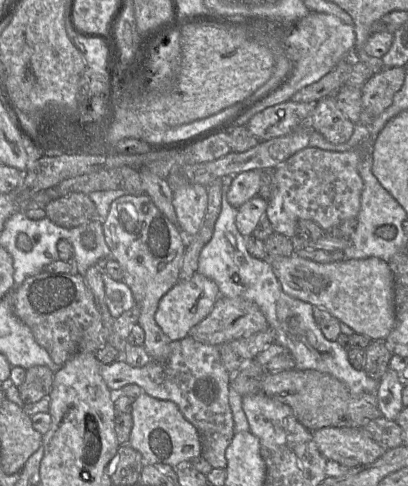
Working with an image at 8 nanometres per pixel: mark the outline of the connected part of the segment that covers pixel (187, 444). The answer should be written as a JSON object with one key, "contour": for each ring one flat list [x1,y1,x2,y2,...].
{"contour":[[142,393,134,399,131,415,133,426,128,444,142,455,144,465,166,464,175,467,180,462,191,461,201,455,201,444,197,430,185,419,174,402,156,399]]}

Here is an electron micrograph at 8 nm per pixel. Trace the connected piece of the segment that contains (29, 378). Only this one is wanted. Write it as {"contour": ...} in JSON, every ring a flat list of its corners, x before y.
{"contour":[[33,366,26,370,24,382,18,387,21,399,25,404,36,403,49,396,54,371,47,366]]}

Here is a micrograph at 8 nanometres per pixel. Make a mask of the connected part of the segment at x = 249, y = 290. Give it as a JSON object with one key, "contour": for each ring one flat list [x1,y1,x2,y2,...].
{"contour":[[222,177,221,212,215,223,211,239,202,248,197,272,213,280,218,285,221,296,242,298,255,303,266,317,269,327,274,330,275,343,290,350,294,356,295,369,317,370,330,374,345,383,353,393,375,393,377,398,379,380,370,378,364,370,356,370,349,362,347,351,337,341,329,341,325,338,314,318,314,306,286,294,272,269,270,261,259,260,251,256,247,251,246,237,238,231,235,223,238,209,233,207,227,200,227,191,231,178]]}

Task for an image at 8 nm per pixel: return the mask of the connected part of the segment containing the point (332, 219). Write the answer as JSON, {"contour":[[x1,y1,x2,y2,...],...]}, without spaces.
{"contour":[[306,147,276,167,275,195,265,212,274,232,292,239,300,219,314,221,326,231,346,219,356,218,363,190,363,181,358,173,359,161,358,150,335,152]]}

